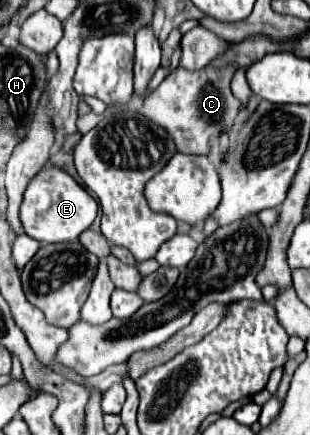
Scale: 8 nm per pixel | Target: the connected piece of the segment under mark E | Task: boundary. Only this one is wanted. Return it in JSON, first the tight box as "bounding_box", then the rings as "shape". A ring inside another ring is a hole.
{"bounding_box":[21,163,97,245],"shape":[[[49,163],[33,177],[21,203],[21,223],[25,227],[25,233],[39,241],[41,245],[77,239],[83,231],[91,227],[95,217],[97,217],[95,199],[71,175]]]}

